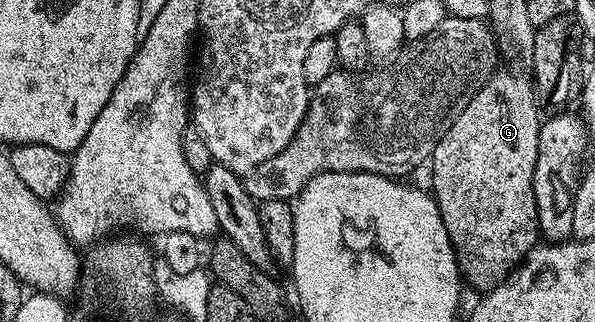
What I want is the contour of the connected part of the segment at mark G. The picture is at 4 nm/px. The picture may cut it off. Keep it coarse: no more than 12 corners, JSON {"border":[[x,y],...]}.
{"border":[[502,71],[431,155],[479,293],[541,239],[539,103]]}

